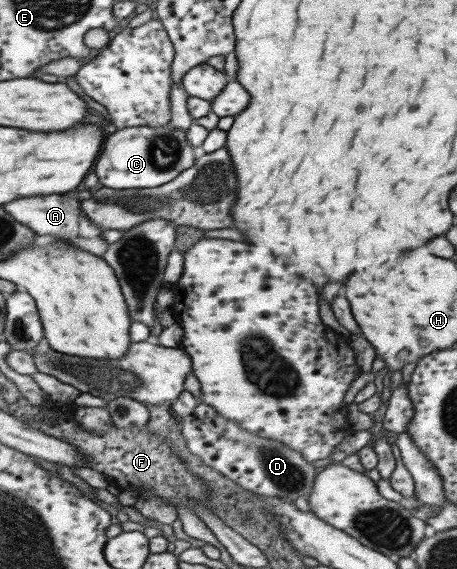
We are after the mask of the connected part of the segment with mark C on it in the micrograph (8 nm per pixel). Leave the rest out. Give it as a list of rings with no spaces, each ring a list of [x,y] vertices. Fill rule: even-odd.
[[[169,123],[157,127],[141,125],[117,129],[101,141],[101,151],[95,159],[93,173],[98,177],[98,184],[109,189],[149,189],[159,187],[175,179],[185,169],[189,169],[199,153],[199,150],[193,149],[189,140],[185,138],[185,130],[169,126]]]

